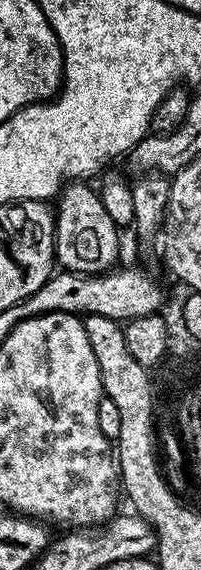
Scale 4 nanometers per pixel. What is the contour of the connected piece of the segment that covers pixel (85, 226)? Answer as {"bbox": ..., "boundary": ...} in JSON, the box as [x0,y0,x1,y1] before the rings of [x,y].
{"bbox":[55,181,120,275],"boundary":[[[71,181],[57,196],[55,213],[55,257],[58,266],[76,275],[102,275],[114,268],[119,259],[120,228],[101,205],[99,192],[83,181]]]}

